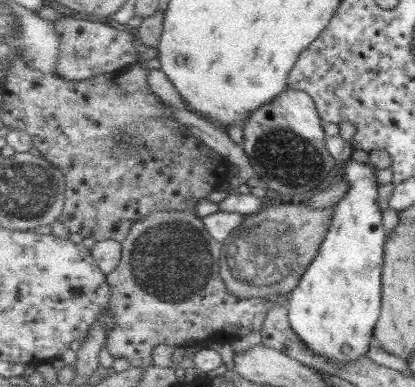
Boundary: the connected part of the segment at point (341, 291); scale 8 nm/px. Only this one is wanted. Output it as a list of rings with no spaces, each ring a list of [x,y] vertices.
[[[348,160],[341,176],[348,182],[348,191],[333,207],[331,225],[317,250],[314,262],[302,276],[299,284],[289,293],[289,322],[301,340],[317,355],[337,360],[337,363],[357,359],[366,353],[368,341],[375,329],[381,306],[381,267],[386,232],[380,223],[381,213],[376,205],[374,167],[370,164]]]

